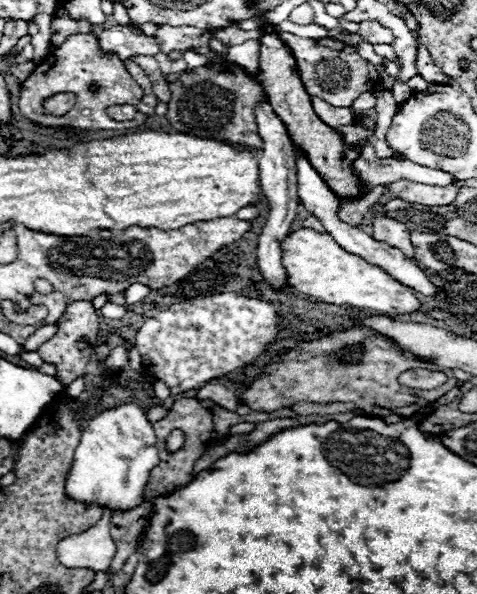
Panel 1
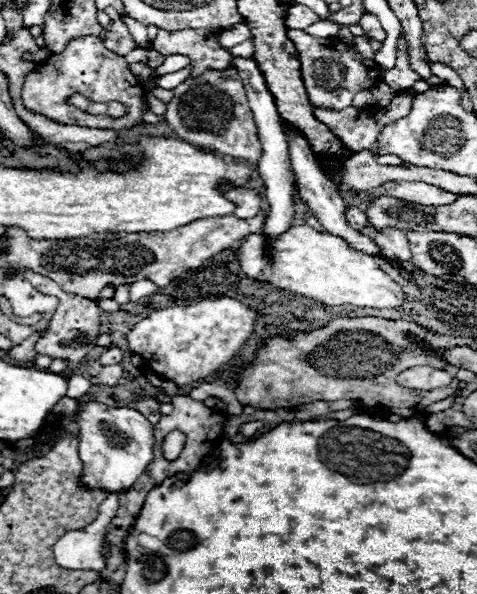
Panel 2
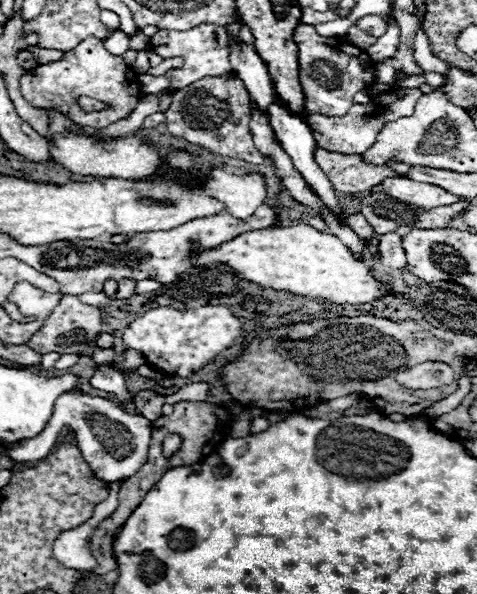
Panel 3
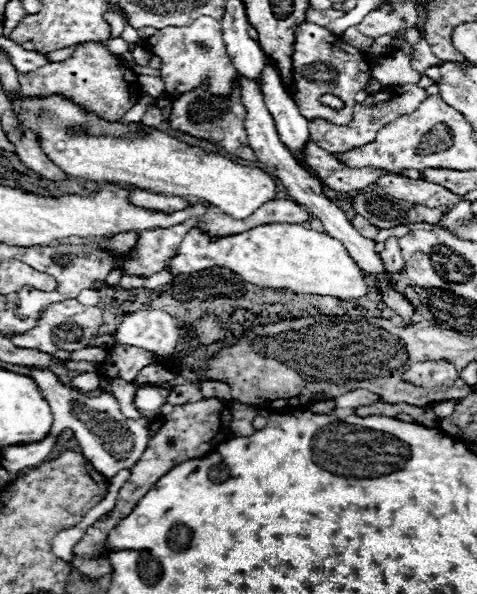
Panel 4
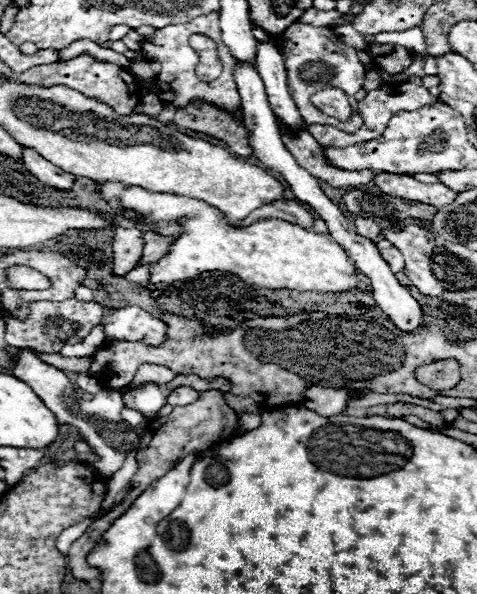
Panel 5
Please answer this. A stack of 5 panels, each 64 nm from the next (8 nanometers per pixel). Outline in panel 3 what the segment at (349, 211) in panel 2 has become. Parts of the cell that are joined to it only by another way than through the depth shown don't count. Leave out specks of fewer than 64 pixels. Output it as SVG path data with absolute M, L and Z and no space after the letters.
M358 214L358 216L350 216L350 218L348 218L348 224L354 228L354 232L356 232L360 238L366 238L366 240L374 238L372 226L370 226L360 214Z

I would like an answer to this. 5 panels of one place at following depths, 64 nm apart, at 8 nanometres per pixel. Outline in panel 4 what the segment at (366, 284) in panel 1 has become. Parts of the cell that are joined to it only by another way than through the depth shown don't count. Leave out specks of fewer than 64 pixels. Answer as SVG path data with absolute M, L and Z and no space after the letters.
M262 224L222 238L210 238L198 228L192 228L188 236L184 236L168 268L156 272L152 278L146 278L144 288L160 288L172 282L176 276L194 274L214 266L228 268L260 288L286 288L298 294L320 294L340 300L362 298L368 292L364 274L348 256L346 248L332 236L304 228L302 224Z

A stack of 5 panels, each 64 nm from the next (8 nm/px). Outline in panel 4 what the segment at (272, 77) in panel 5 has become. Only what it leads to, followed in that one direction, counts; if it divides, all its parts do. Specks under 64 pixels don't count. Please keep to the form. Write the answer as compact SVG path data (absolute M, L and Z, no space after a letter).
M266 60L262 68L262 92L266 106L276 122L280 140L290 148L292 154L296 154L310 138L308 120L298 112L298 106L282 84L280 72L274 68L274 64L270 64L270 60Z

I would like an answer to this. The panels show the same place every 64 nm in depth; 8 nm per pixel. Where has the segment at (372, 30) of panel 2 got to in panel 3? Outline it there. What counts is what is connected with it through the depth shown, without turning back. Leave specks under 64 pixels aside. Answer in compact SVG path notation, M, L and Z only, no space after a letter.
M364 16L358 24L356 24L360 30L364 30L366 34L372 34L372 36L382 36L388 28L388 22L382 18L382 16Z

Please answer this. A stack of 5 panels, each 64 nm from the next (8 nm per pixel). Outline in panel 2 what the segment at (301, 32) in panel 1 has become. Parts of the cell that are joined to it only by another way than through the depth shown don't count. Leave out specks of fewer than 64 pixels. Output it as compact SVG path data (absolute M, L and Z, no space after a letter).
M316 22L316 24L308 26L306 32L310 32L312 36L318 36L318 38L332 38L332 36L338 36L340 24L336 24L336 22Z

